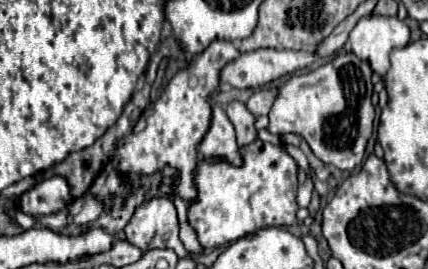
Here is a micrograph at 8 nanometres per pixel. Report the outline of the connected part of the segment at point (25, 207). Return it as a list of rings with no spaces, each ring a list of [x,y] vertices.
[[[53,176],[35,184],[19,198],[19,210],[35,218],[57,214],[65,210],[69,204],[71,204],[69,186],[61,176]]]

